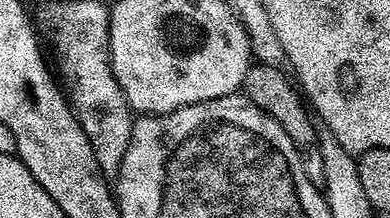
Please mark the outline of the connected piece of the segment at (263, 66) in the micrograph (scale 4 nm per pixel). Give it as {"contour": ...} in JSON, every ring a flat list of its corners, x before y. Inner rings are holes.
{"contour":[[256,62,245,73,241,91,249,101,253,101,253,105,257,105,262,111,269,113,269,117,273,117,273,121,277,121,277,125,281,125,281,129,285,129,285,133,289,133,289,141,293,141,293,145,303,156,305,177,309,177,313,186,322,188,325,181,325,164,321,161,321,149,317,141,317,123,300,88,293,82,292,76,288,72,287,76,285,72,287,71,283,67,270,67,267,63]]}

